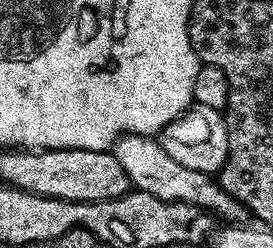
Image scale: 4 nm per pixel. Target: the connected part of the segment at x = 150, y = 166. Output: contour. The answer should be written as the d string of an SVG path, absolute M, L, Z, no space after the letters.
M122 134L113 143L111 152L119 160L119 164L123 164L123 172L127 172L132 189L142 190L151 196L159 196L159 200L195 204L208 210L218 219L225 218L221 220L229 224L241 224L246 221L245 207L238 198L232 198L224 190L214 175L204 174L179 164L163 150L156 137L147 134Z

